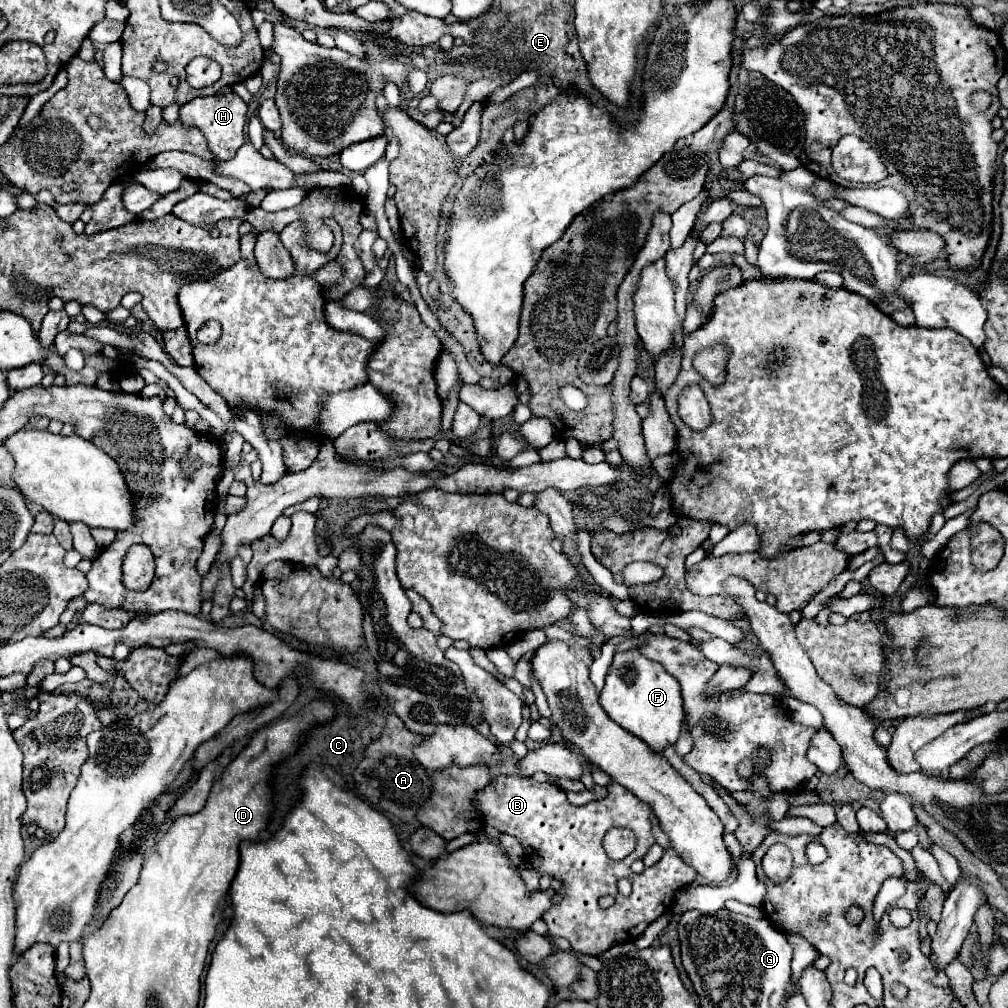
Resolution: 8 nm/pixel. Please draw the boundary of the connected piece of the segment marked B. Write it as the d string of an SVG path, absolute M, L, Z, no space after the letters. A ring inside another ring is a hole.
M499 773L485 789L475 793L473 801L477 811L483 815L485 825L513 835L521 843L525 855L529 853L531 867L541 877L549 875L563 885L561 903L551 907L543 921L547 923L551 937L565 937L577 953L597 955L617 943L633 941L649 923L672 908L673 897L679 889L689 887L697 879L695 869L687 867L675 851L663 853L653 867L645 869L641 875L633 875L631 863L643 859L645 851L655 843L649 821L651 807L615 781L609 781L605 799L575 807L557 785L537 783L531 777ZM613 827L631 829L637 837L635 851L621 861L609 859L601 845L605 833ZM623 877L633 885L629 897L623 897L617 891L617 881ZM603 895L615 897L615 903L607 909L601 909L597 903Z

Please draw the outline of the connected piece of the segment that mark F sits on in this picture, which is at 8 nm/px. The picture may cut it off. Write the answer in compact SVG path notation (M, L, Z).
M637 649L615 653L605 687L599 695L599 703L617 725L645 741L655 753L661 753L663 747L673 745L681 735L683 699L679 683L663 671L663 665L649 661Z

